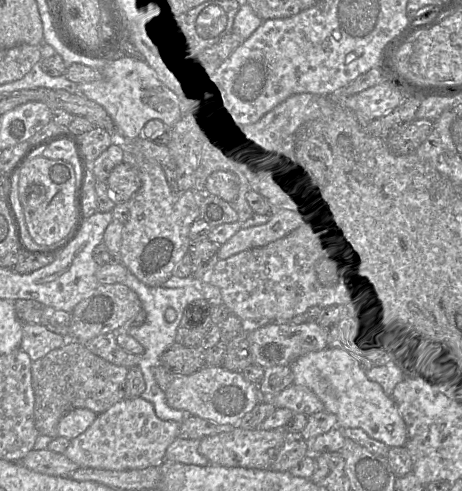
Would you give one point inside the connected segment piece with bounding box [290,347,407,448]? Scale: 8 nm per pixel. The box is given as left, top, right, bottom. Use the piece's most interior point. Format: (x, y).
(337, 379)

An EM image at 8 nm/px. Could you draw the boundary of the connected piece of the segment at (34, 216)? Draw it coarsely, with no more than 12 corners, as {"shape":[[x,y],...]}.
{"shape":[[41,156],[19,171],[27,230],[56,245],[76,225],[72,164]]}

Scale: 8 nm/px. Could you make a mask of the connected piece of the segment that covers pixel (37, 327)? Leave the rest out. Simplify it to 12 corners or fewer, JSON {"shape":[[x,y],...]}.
{"shape":[[23,324],[20,349],[36,361],[69,340]]}

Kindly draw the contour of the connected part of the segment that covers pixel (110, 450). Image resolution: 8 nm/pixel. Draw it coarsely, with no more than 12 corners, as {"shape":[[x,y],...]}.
{"shape":[[142,397],[97,415],[63,453],[78,468],[160,467],[180,424]]}

